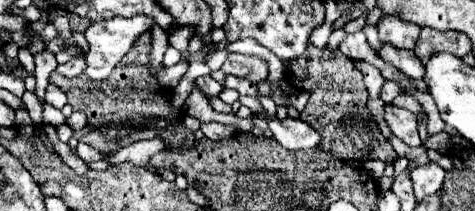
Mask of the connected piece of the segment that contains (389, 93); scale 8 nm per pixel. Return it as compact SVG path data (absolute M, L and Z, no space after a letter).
M386 82L384 88L382 88L382 94L380 94L380 100L384 100L386 104L390 104L400 92L402 92L400 84L396 84L396 82Z

